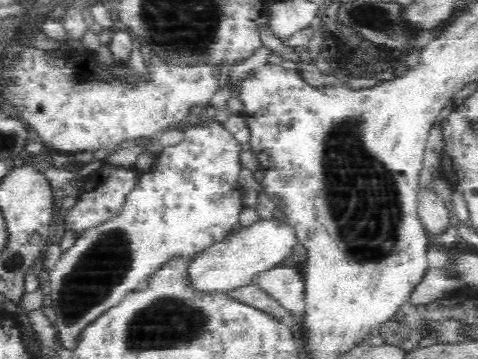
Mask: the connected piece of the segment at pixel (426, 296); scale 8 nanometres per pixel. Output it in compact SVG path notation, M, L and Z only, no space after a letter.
M429 268L422 281L412 289L408 304L414 306L426 305L444 297L451 291L457 291L460 288L458 282L448 280L442 272L442 268Z

